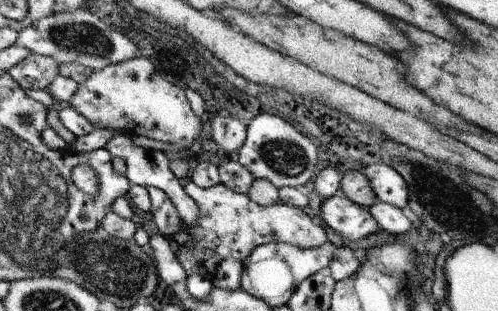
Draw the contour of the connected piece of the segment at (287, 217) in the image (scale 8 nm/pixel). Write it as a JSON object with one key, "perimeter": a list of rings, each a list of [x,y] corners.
{"perimeter":[[[186,180],[183,185],[185,192],[199,208],[199,218],[195,220],[195,226],[182,224],[177,234],[166,236],[166,239],[175,258],[189,276],[199,274],[212,279],[217,272],[217,266],[225,258],[243,262],[257,246],[271,241],[289,243],[304,249],[314,249],[328,241],[325,230],[297,206],[281,202],[261,206],[249,199],[247,194],[233,192],[222,183],[203,188],[191,180]]]}

